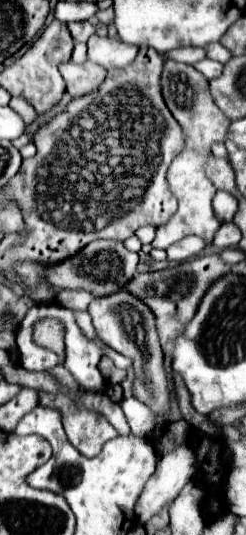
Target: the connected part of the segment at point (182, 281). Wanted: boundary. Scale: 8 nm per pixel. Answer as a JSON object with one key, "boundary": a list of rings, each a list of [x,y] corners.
{"boundary":[[[214,253],[214,255],[198,257],[194,261],[180,263],[170,269],[136,275],[124,287],[132,295],[138,295],[142,301],[146,301],[146,305],[154,311],[160,343],[162,343],[166,357],[170,357],[174,335],[178,335],[178,331],[182,331],[182,323],[186,323],[186,319],[190,319],[190,315],[194,315],[194,307],[198,307],[198,295],[202,295],[202,291],[206,291],[206,283],[210,283],[210,279],[218,279],[218,275],[224,275],[226,271],[230,271],[230,265],[218,253]]]}

